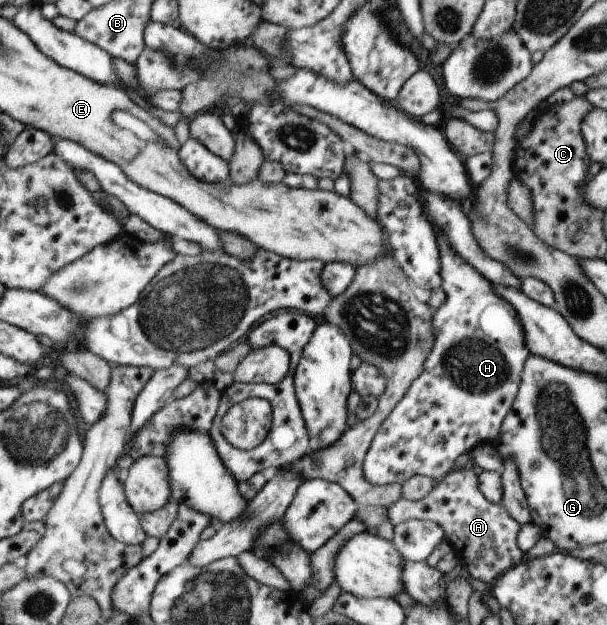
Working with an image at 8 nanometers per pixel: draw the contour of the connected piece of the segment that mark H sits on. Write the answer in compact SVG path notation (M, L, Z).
M438 227L436 239L440 255L440 288L446 298L432 315L435 341L427 359L424 359L423 373L411 383L407 393L384 419L364 454L363 476L372 485L401 485L413 475L426 476L437 482L438 477L450 471L460 453L469 453L478 443L494 445L502 419L516 395L524 360L530 353L515 308L500 299L492 289L492 284L464 259L460 259L460 255L456 255L448 243L448 237Z

